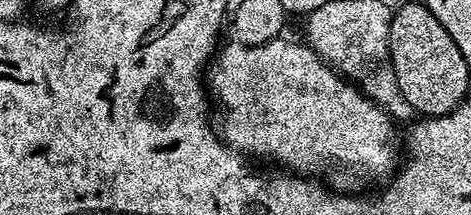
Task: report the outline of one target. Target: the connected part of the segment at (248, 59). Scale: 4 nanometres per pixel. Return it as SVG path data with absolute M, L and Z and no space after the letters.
M280 35L262 46L245 46L229 39L212 58L207 69L207 89L212 100L221 104L219 133L225 144L246 158L266 157L281 165L277 167L282 170L309 179L316 178L316 173L338 173L357 181L388 178L399 165L399 133L397 137L394 119L309 45L284 39Z

